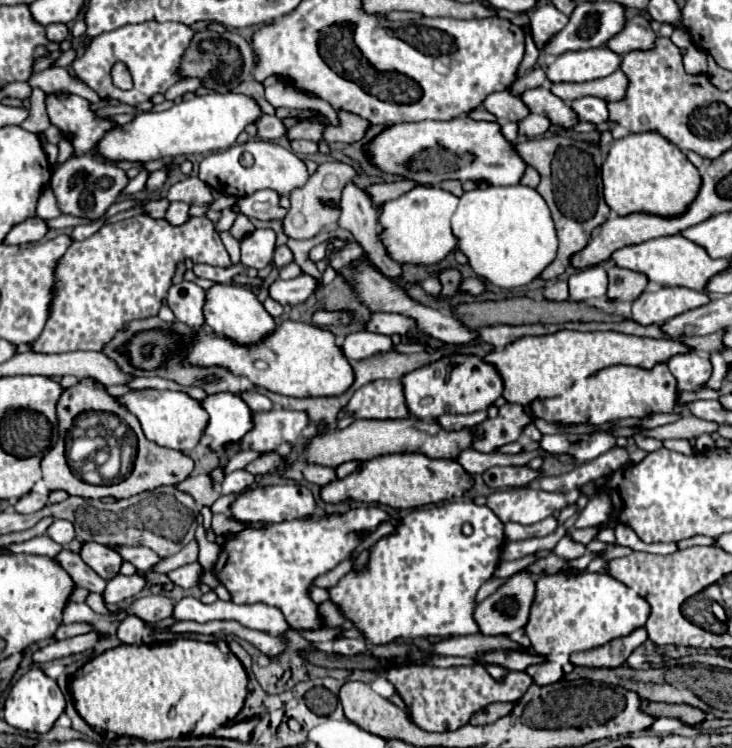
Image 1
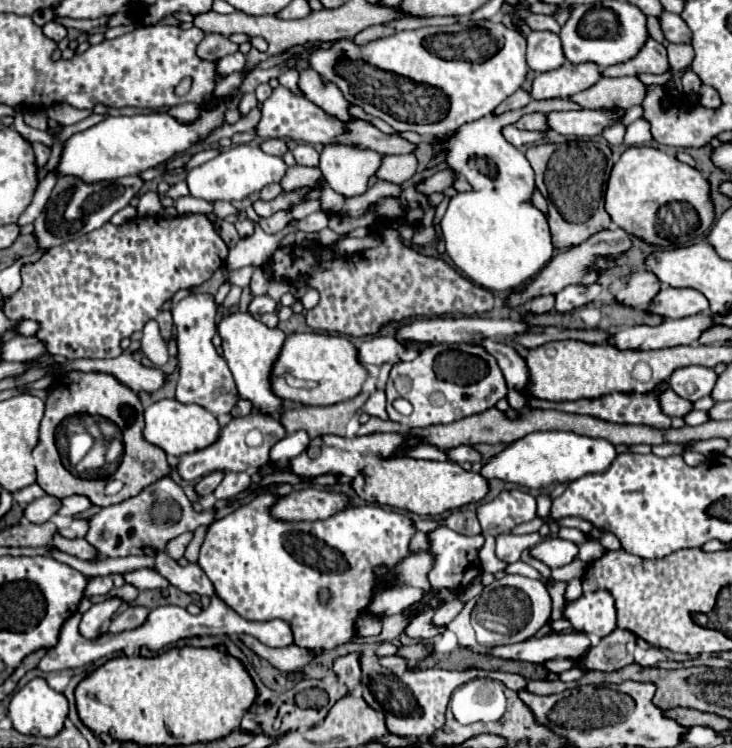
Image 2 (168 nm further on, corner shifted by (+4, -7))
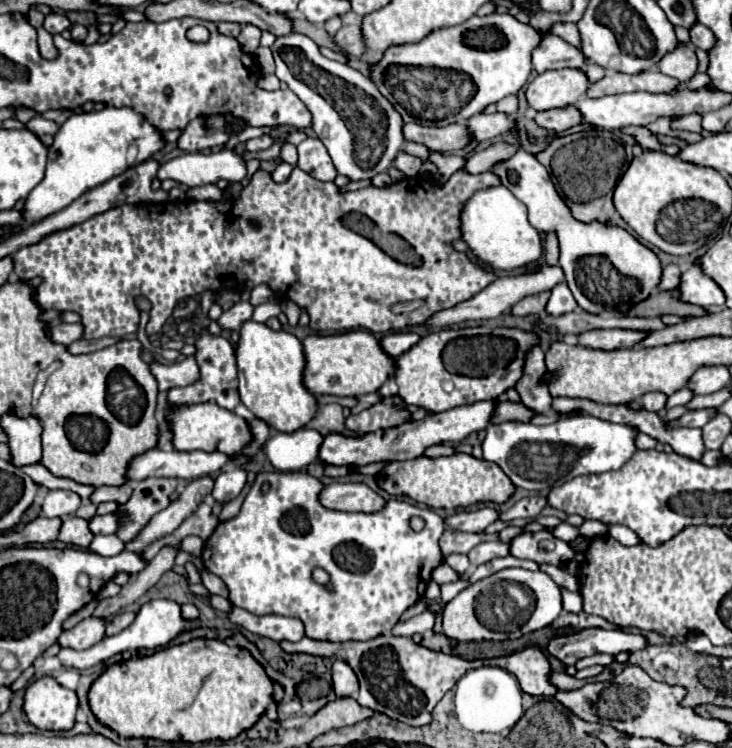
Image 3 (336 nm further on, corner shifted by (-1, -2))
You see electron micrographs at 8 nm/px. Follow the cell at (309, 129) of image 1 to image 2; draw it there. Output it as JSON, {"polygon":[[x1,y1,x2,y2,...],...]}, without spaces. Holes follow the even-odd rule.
{"polygon":[[267,139,267,141,261,143,261,149,263,149,265,153,277,155,277,157,283,157,283,155,289,151,289,147,287,147,287,143,285,143,283,139]]}

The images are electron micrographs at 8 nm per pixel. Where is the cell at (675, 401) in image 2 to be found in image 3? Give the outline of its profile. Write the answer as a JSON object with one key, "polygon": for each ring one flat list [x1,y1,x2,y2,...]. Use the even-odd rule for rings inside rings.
{"polygon":[[648,392,640,400,642,400,642,406,648,412,662,412,664,410,664,404,666,404,666,396,660,394,660,392]]}

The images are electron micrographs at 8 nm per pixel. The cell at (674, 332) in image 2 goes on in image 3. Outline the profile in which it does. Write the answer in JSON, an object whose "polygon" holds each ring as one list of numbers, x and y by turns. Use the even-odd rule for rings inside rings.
{"polygon":[[588,330,578,334,578,344,592,350,620,350,632,348,640,338,648,332,634,332,634,330]]}

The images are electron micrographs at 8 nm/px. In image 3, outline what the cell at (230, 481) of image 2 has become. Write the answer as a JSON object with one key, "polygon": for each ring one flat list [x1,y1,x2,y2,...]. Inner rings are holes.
{"polygon":[[226,466,222,470,222,474,214,480,214,490,212,490,212,498,220,504,226,504,230,500,234,500,242,488,246,486,246,472,242,466]]}

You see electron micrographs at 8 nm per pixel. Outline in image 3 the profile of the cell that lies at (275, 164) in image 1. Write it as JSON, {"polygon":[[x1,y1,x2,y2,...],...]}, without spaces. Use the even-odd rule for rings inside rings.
{"polygon":[[222,150,216,154,194,152,182,154,162,164,158,178,172,178,180,184,186,184,188,188,216,184,220,178,226,182,240,182,246,178,246,164,242,162,242,154,234,154,232,150]]}

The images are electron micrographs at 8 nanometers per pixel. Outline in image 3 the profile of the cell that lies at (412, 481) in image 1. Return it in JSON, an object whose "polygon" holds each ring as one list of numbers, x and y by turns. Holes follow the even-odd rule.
{"polygon":[[452,454,448,458,414,458,388,464,378,476,378,486,394,496,408,496,430,508,464,508,478,502,504,504,516,490,512,480,494,462,478,460,470,454]]}

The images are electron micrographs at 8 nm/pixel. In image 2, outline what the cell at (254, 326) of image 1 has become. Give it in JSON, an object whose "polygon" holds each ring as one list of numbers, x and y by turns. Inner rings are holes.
{"polygon":[[241,311,227,313,225,317,221,317,221,321,217,323,217,333,221,335,223,357,235,377,239,397,249,399,253,407,265,413,275,413,281,407,281,399,269,387,269,373,287,335,281,329,271,329,265,323,257,321,251,313]]}

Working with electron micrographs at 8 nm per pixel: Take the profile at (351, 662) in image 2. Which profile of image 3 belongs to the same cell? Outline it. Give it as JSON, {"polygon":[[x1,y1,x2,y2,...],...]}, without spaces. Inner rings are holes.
{"polygon":[[336,660,332,664,332,680,334,680,334,692,336,692,338,698,346,698,346,696,356,698,358,680,356,680,356,674,352,672,352,668,346,662]]}

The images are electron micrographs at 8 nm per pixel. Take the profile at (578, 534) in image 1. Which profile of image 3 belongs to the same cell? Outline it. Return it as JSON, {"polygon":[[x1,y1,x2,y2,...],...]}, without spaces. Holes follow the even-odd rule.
{"polygon":[[548,530,536,534,518,534,510,540,510,554,514,558,526,558,538,564,554,566,562,566,574,558,574,550,566,542,554,538]]}

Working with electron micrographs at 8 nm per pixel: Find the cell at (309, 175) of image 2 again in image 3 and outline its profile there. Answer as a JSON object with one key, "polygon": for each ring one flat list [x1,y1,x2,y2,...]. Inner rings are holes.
{"polygon":[[284,142,282,144,282,148,280,148,280,156,278,156,280,160,286,160,288,164,292,164,292,166,296,166,296,146,294,144,290,144,290,142]]}

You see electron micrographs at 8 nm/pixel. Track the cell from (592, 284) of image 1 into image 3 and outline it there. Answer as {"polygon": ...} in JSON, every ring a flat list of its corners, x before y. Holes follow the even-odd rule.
{"polygon":[[560,282,552,288,552,294,550,294,550,300,546,304,546,314,550,316,562,316,562,314,568,314,576,308,576,302,572,298,572,292,568,290,566,282]]}

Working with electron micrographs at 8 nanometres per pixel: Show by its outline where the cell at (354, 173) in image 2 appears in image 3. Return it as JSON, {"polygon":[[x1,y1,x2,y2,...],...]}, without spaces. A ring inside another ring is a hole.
{"polygon":[[298,32,278,36,276,42,270,46,270,50,274,54,278,80,286,82,288,88,310,110,312,130,316,132,316,136,322,140,328,154,332,156,338,174,344,174,350,180,366,180,366,178,374,178,380,172,386,172,388,166,392,164,392,160,396,158,396,154,404,146,404,134,402,134,404,122,402,122,402,116,392,106,392,102,380,94,380,90,376,88,372,78,364,76,362,72,358,72,346,64,328,60,326,56,320,54,314,40,310,40,308,36,298,34]]}

